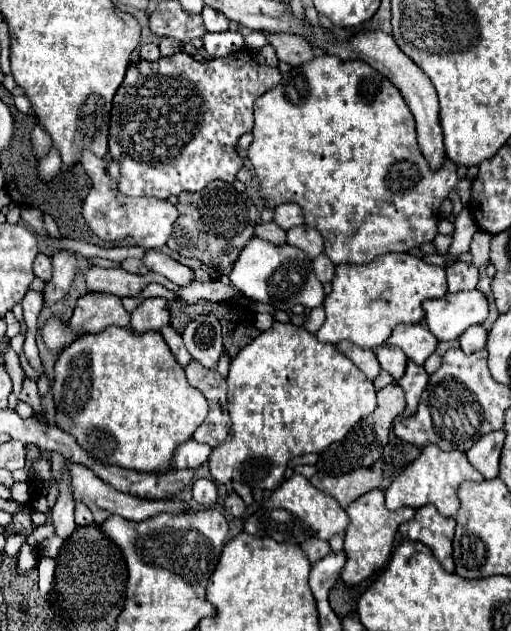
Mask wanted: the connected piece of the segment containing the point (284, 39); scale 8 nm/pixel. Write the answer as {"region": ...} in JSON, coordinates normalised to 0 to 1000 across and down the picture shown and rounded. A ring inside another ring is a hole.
{"region":[[[519,52],[526,71],[538,78],[546,97],[566,103],[593,103],[609,97],[613,81],[609,71],[593,59],[577,59],[569,52]]]}

